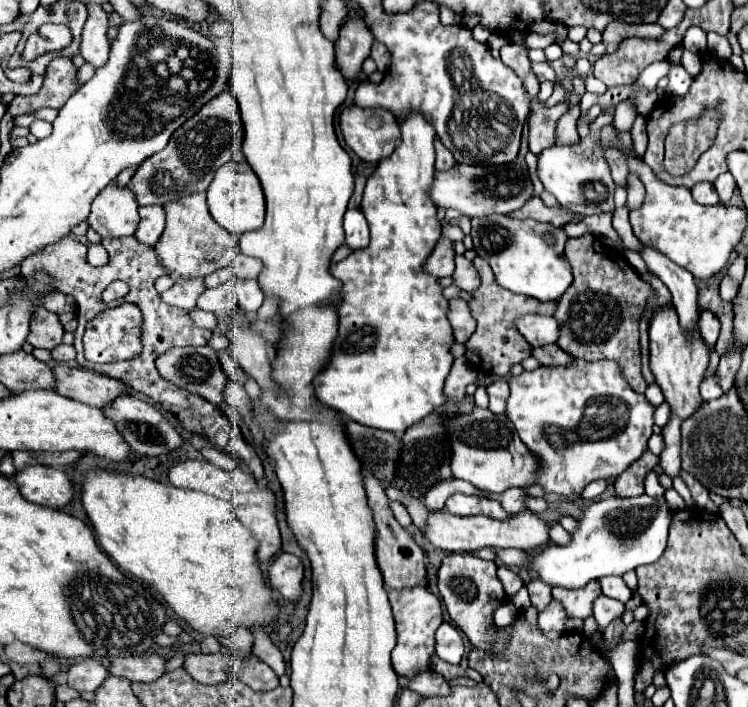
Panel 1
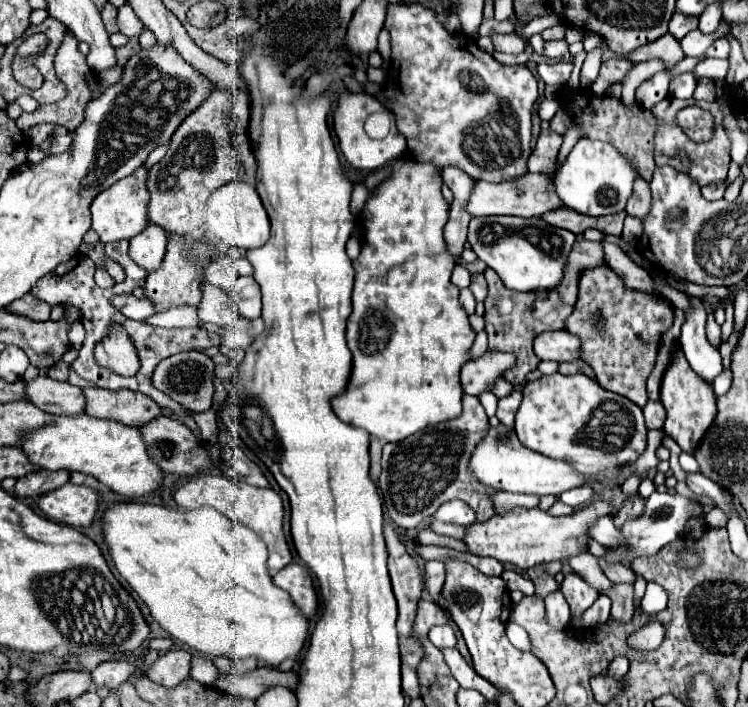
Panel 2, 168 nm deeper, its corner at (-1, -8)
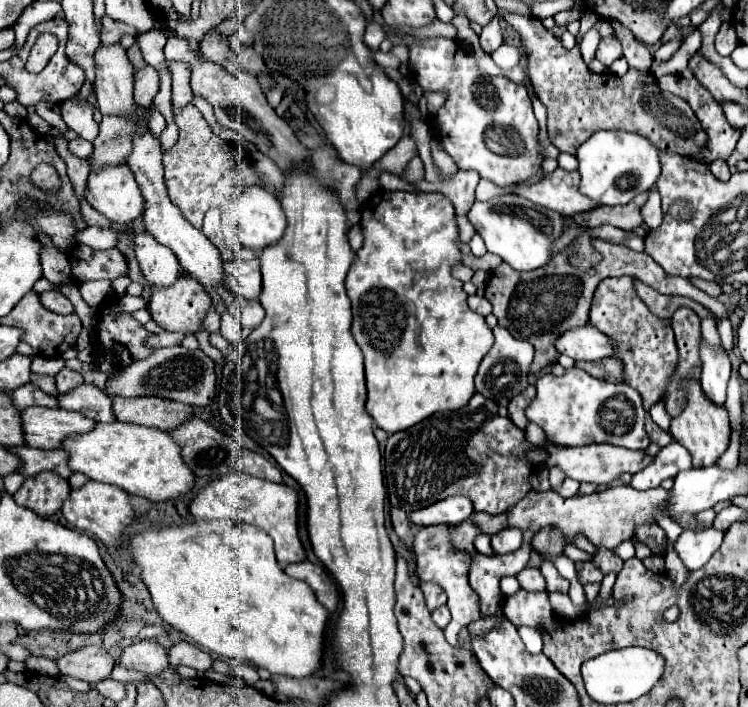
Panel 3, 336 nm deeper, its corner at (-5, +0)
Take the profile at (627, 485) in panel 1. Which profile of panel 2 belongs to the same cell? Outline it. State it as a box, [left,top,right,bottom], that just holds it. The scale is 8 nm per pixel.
[615,492,645,526]

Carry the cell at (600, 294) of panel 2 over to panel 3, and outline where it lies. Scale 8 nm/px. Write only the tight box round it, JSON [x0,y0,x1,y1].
[589,276,679,412]

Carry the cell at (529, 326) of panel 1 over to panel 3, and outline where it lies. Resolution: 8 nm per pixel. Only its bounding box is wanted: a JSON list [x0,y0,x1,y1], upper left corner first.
[555,324,617,362]

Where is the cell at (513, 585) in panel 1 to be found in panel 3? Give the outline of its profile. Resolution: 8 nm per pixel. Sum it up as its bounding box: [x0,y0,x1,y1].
[491,528,521,554]

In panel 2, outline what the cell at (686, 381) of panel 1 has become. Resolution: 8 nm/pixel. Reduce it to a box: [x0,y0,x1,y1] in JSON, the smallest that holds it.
[661,346,717,452]

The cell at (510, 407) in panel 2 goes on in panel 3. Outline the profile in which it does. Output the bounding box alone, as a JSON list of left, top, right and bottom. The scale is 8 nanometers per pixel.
[509,386,535,428]

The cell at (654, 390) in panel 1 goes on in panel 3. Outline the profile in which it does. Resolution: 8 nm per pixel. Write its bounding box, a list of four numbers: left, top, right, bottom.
[651,400,671,434]

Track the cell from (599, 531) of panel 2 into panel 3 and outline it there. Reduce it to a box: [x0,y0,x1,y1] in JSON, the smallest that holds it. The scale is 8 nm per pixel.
[675,528,723,570]

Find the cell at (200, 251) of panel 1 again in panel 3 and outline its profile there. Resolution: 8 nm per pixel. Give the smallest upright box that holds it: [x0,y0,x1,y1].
[149,272,211,334]

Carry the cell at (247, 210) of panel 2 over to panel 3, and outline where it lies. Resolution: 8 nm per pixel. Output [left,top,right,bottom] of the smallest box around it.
[223,186,287,252]

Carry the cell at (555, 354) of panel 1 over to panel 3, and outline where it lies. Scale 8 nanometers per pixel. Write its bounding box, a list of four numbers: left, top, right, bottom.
[575,358,625,382]

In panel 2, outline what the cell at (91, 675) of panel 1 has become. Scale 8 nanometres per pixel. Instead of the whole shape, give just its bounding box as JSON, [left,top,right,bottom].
[91,660,135,690]

